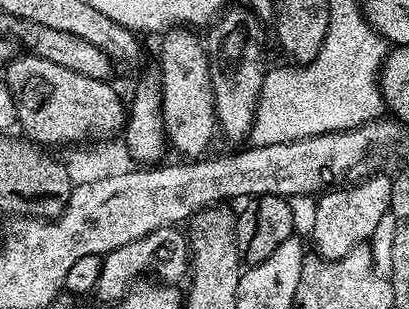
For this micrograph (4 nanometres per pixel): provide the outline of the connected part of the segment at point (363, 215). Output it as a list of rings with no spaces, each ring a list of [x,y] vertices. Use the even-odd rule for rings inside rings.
[[[375,176],[347,190],[330,189],[316,199],[313,216],[313,244],[322,259],[339,260],[345,254],[370,241],[383,216],[390,213],[392,177]]]

